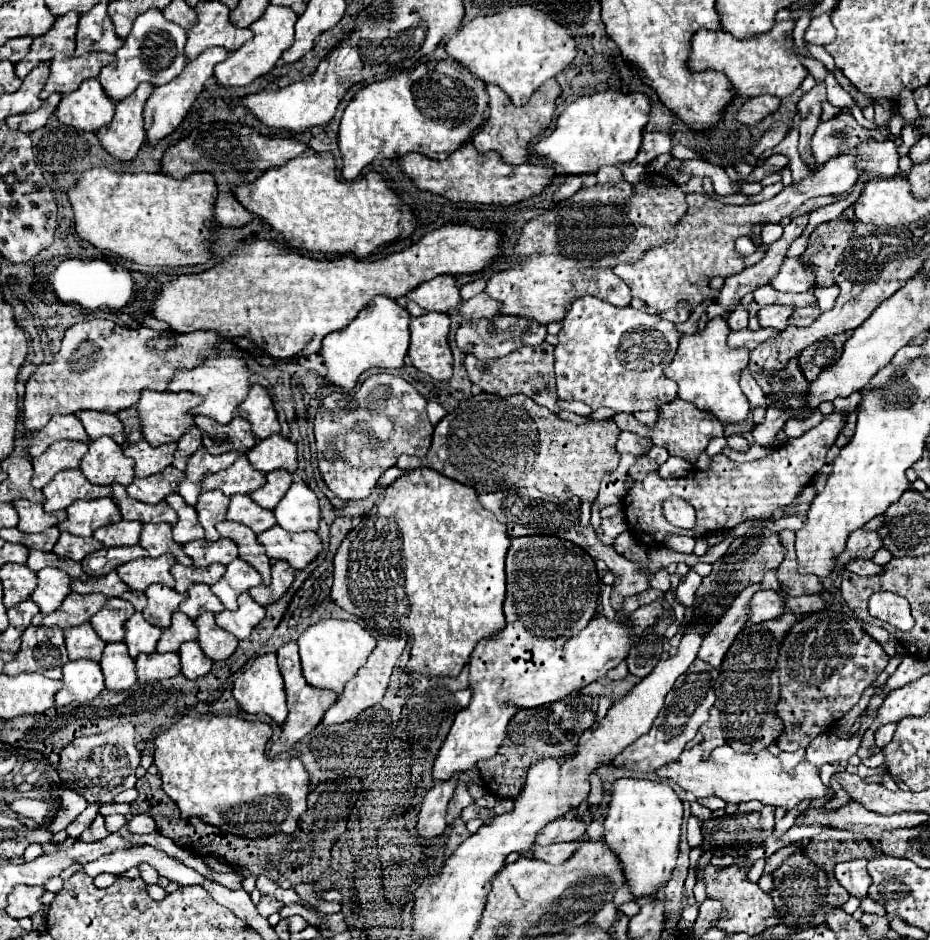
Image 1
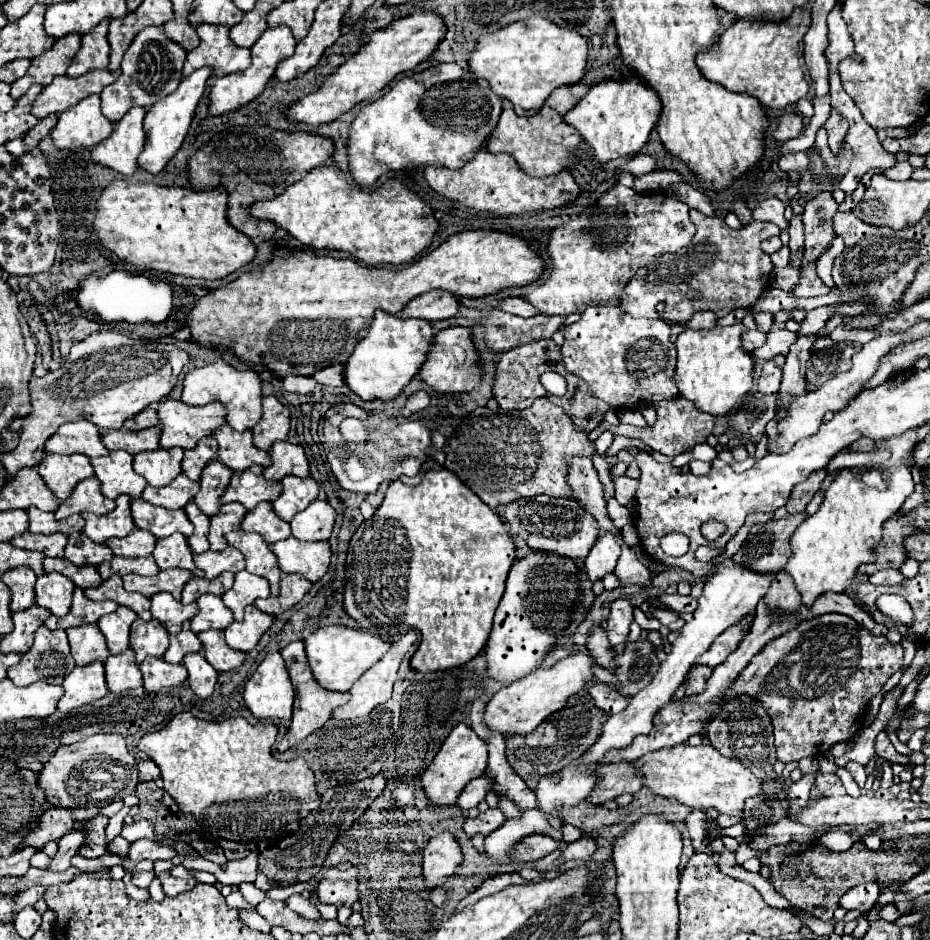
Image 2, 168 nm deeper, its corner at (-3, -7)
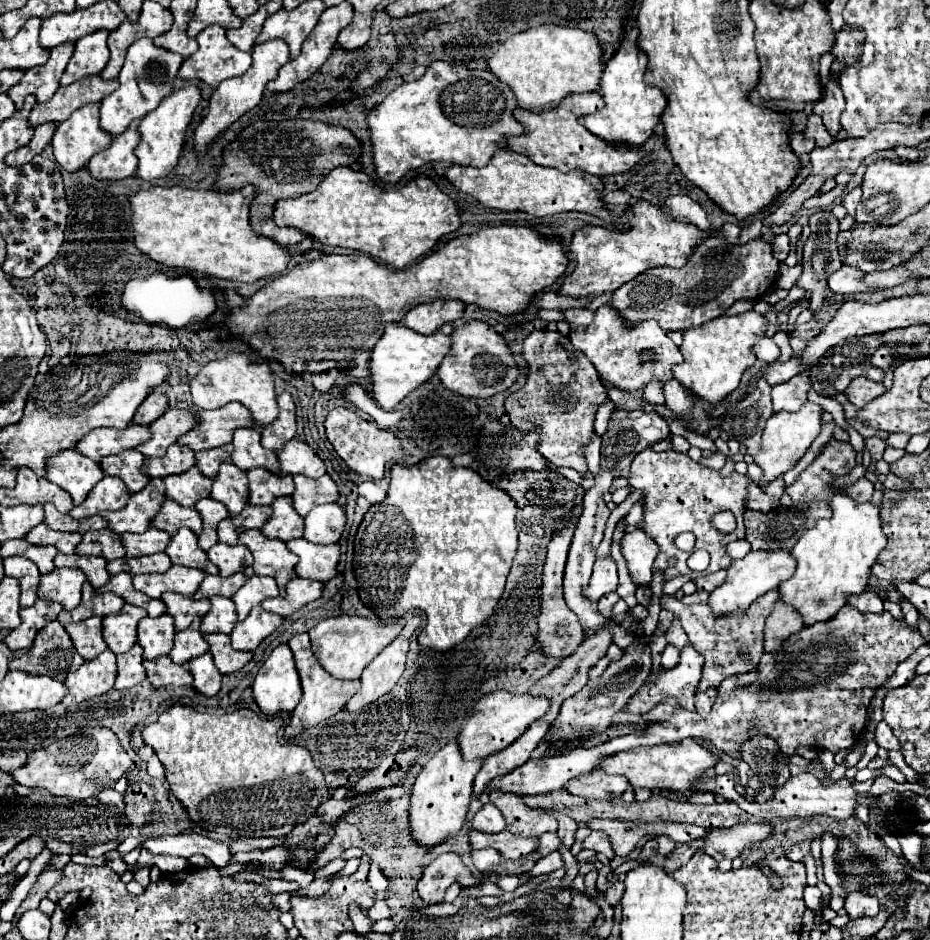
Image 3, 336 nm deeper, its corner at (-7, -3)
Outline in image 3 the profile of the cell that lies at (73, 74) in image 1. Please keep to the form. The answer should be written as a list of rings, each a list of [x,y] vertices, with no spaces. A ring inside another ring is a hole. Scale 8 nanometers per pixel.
[[[99,75],[85,77],[77,83],[71,83],[67,87],[59,87],[57,93],[41,105],[35,105],[29,115],[29,125],[39,127],[43,123],[61,123],[69,119],[69,115],[77,109],[81,109],[87,103],[99,103],[103,97],[111,95],[119,87],[117,79],[105,81]]]

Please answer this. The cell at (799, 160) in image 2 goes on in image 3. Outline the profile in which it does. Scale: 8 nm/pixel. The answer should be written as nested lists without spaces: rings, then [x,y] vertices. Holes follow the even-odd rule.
[[[801,133],[791,135],[789,143],[791,143],[791,149],[793,149],[797,155],[801,155],[801,153],[811,153],[813,147],[815,147],[815,141],[809,139],[809,137],[805,137],[805,135],[801,135]]]

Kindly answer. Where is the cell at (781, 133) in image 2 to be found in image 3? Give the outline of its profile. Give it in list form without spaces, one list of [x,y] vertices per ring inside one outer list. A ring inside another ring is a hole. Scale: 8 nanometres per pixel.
[[[811,115],[809,117],[805,135],[813,137],[815,143],[817,143],[817,147],[827,147],[829,143],[835,143],[837,139],[845,139],[845,133],[843,131],[839,131],[839,135],[829,135],[829,131],[825,129],[825,125],[823,125],[823,121],[821,121],[819,115]]]

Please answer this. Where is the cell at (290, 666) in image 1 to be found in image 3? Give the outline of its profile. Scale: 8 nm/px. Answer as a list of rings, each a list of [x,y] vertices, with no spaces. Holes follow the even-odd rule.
[[[301,633],[301,635],[295,635],[289,639],[289,647],[293,651],[293,657],[295,657],[295,663],[297,663],[297,671],[301,675],[301,685],[303,685],[303,697],[315,697],[315,699],[303,699],[299,701],[299,705],[293,709],[291,713],[291,725],[289,727],[295,727],[295,735],[301,733],[303,729],[307,727],[313,727],[333,715],[337,715],[345,703],[355,695],[355,691],[361,687],[361,681],[355,679],[355,681],[341,681],[341,679],[335,679],[331,677],[317,661],[315,653],[311,651],[311,643],[309,643],[309,635],[307,633]]]

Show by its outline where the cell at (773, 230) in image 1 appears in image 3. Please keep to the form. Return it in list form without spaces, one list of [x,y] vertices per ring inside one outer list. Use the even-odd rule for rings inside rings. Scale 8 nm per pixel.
[[[787,235],[775,237],[775,241],[773,241],[773,255],[775,255],[775,259],[785,261],[787,255],[789,255],[789,251],[791,251],[791,247],[789,247],[789,237],[787,237]]]

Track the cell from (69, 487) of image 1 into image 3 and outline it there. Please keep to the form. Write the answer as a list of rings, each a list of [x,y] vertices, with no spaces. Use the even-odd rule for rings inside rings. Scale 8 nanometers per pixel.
[[[105,475],[91,489],[87,499],[79,507],[73,507],[69,511],[69,515],[75,519],[85,519],[85,517],[93,517],[101,511],[119,511],[127,505],[129,497],[131,497],[131,493],[127,491],[125,483],[121,483],[121,479]]]

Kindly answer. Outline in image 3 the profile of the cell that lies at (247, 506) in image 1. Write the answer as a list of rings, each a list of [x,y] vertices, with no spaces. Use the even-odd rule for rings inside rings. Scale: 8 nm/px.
[[[281,497],[275,499],[271,505],[273,515],[271,519],[261,527],[261,533],[269,539],[279,539],[279,541],[289,541],[293,537],[303,537],[303,517],[297,515],[293,509],[293,499],[291,497]]]

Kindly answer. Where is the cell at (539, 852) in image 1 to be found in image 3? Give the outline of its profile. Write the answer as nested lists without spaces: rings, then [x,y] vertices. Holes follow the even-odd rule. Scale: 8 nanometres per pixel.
[[[593,831],[585,841],[583,841],[583,849],[593,849],[597,853],[603,853],[607,859],[613,859],[615,853],[611,849],[611,841],[603,831]]]

